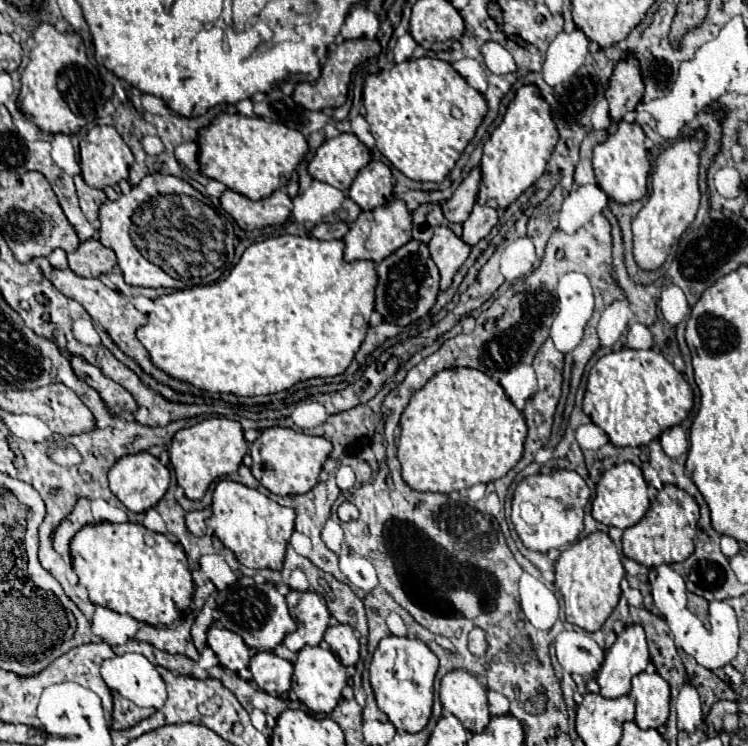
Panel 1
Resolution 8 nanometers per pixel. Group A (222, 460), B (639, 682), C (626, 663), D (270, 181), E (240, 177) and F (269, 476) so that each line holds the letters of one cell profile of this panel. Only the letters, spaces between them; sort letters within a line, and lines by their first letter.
A
B
C
D E
F

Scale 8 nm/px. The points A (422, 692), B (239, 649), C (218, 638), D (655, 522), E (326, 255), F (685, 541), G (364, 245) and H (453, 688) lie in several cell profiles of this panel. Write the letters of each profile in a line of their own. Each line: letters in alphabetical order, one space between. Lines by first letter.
A
B C
D F
E
G
H

